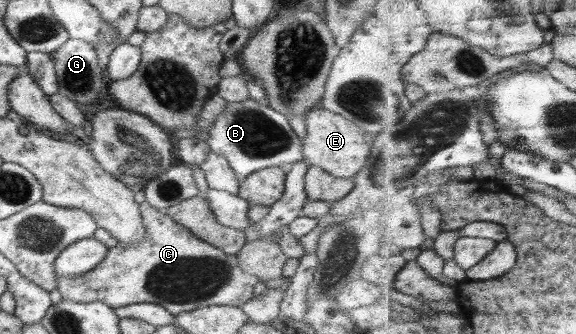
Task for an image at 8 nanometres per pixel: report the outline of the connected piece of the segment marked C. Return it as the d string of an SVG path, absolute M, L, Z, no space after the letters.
M146 201L140 204L140 210L147 228L145 239L135 245L119 242L115 247L108 249L105 259L85 275L57 277L57 289L62 299L69 299L75 303L99 301L112 308L133 305L133 303L155 303L176 316L184 311L210 305L241 307L253 297L253 287L259 279L239 267L236 255L226 254L221 248L199 239L163 210L151 207L151 204Z

